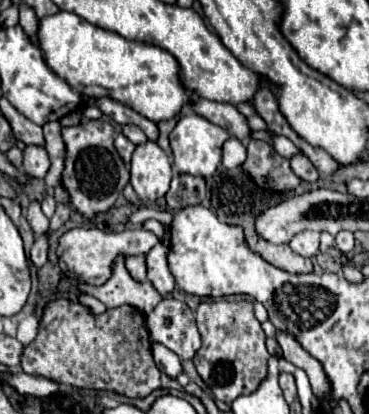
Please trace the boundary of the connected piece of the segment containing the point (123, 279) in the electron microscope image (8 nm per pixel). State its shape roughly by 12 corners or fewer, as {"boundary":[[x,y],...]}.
{"boundary":[[124,256],[102,286],[72,282],[106,308],[130,304],[150,314],[162,300],[150,282],[136,282]]}

